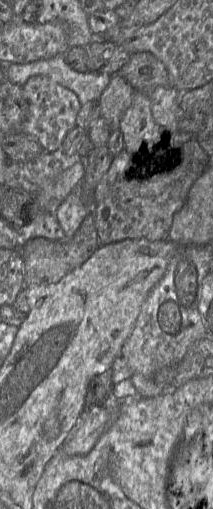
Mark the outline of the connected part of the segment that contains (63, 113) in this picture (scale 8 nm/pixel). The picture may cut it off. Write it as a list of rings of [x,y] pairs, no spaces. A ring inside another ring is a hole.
[[[33,76],[22,86],[27,101],[27,117],[21,123],[21,133],[33,136],[45,152],[56,153],[67,133],[76,127],[81,108],[77,95],[46,76]]]

